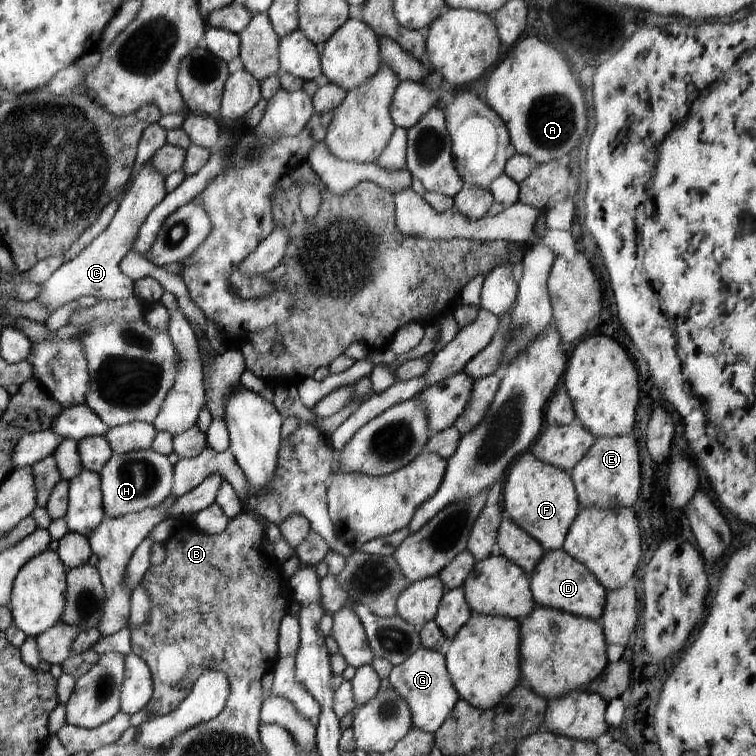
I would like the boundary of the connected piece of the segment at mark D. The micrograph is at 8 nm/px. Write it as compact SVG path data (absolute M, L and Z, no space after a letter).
M563 548L545 551L530 574L530 581L536 605L600 621L607 591L586 566L572 558Z

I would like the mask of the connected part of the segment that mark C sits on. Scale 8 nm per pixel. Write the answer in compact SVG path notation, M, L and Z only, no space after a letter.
M148 160L140 174L134 178L126 196L121 196L122 201L120 197L120 204L112 222L76 258L62 264L49 278L40 283L40 294L35 299L40 300L50 314L82 296L94 296L100 301L115 301L124 300L133 294L134 282L120 271L118 263L130 252L134 238L148 214L166 198L168 192L165 178L162 172L156 172L152 168Z

